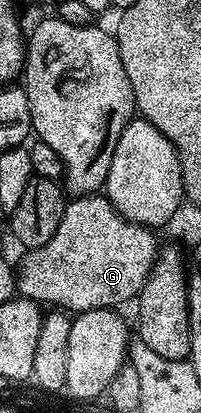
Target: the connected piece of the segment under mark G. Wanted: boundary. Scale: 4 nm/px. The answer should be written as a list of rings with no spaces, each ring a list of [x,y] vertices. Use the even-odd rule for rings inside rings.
[[[95,193],[93,195],[80,195],[71,198],[66,205],[66,212],[60,221],[60,225],[56,228],[56,233],[52,233],[52,237],[48,241],[44,241],[44,245],[39,247],[31,247],[25,252],[26,256],[22,260],[17,260],[16,274],[18,277],[18,290],[17,294],[23,299],[30,299],[39,305],[47,305],[54,309],[65,309],[70,313],[77,313],[79,311],[91,311],[92,309],[100,309],[101,307],[109,307],[111,309],[117,308],[117,303],[126,303],[129,301],[137,300],[138,295],[142,291],[144,281],[148,277],[148,273],[152,269],[154,259],[157,257],[160,250],[160,242],[153,230],[139,223],[130,223],[117,209],[106,200],[105,194]]]

